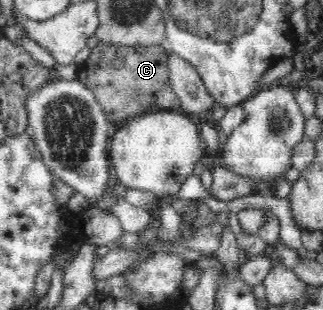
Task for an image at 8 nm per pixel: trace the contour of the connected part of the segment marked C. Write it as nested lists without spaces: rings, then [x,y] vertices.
[[[99,42],[85,60],[85,70],[79,72],[76,78],[93,92],[102,106],[110,123],[119,126],[141,115],[150,115],[159,111],[181,111],[180,98],[173,91],[169,77],[169,50],[161,45],[123,46]]]

